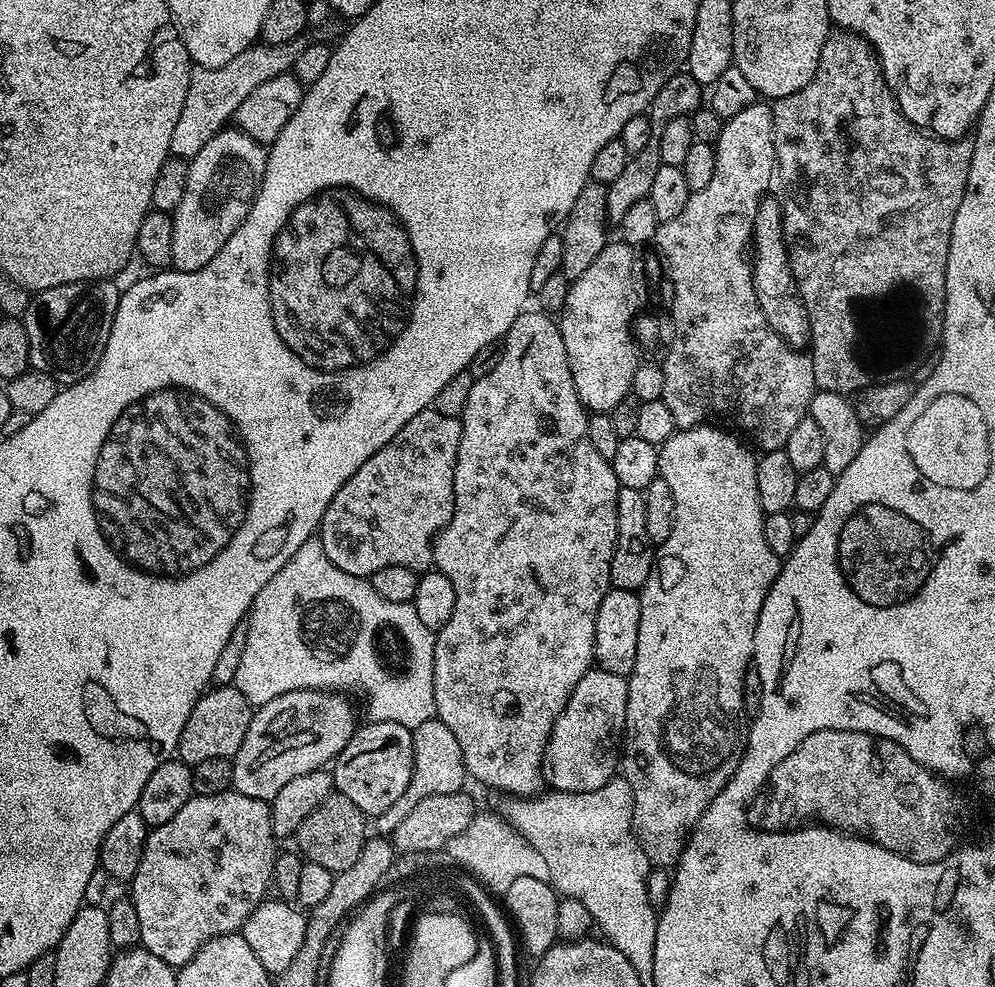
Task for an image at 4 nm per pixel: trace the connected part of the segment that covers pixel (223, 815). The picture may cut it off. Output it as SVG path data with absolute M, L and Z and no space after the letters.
M235 790L209 796L193 795L192 799L186 802L186 806L182 806L182 810L178 810L178 814L174 814L174 818L169 824L155 825L149 831L148 841L142 850L142 862L138 862L138 870L130 882L132 908L136 911L136 928L140 931L139 943L147 952L162 958L162 962L179 970L191 962L194 954L198 954L198 950L207 940L213 940L215 936L231 936L239 933L244 927L246 918L250 918L250 914L260 905L261 900L267 897L267 888L271 885L274 862L278 855L276 844L278 844L278 838L272 833L272 806L269 801L250 798Z

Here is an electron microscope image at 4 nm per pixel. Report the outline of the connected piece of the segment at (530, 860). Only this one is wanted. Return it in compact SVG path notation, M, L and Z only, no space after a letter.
M481 811L454 838L450 838L447 849L452 851L451 857L457 863L464 860L469 865L467 872L480 882L492 894L503 894L518 878L542 878L550 881L550 870L546 867L546 858L518 834L495 811Z

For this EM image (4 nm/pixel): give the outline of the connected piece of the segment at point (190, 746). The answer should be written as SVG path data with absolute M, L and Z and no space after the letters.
M209 687L198 698L194 710L190 710L190 718L186 718L186 726L182 726L175 755L183 764L195 766L210 759L227 760L235 756L238 746L242 746L242 738L246 738L246 730L250 730L254 708L239 687L216 687Z

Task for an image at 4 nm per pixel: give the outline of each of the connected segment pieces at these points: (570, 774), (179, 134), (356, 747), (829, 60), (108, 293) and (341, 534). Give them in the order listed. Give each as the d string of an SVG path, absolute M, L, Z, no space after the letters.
M593 667L581 678L578 686L568 696L562 714L552 727L552 737L544 751L542 776L548 780L557 792L589 792L606 786L606 782L614 779L618 772L618 765L622 760L622 737L626 722L626 702L628 701L628 682L625 677L610 674L600 667Z
M304 38L281 44L257 42L251 48L242 50L238 58L230 58L226 66L193 67L190 86L186 90L186 102L182 102L182 114L174 126L174 135L170 137L171 155L186 161L192 160L198 150L202 150L202 146L210 142L210 138L224 131L229 121L235 117L238 106L242 106L242 102L246 102L246 98L250 98L251 92L258 90L262 82L270 82L270 78L278 78L292 72L298 54L306 50L308 43Z
M373 720L357 727L350 742L346 742L344 749L332 761L330 771L335 791L350 798L350 802L354 802L365 817L371 818L390 810L390 806L402 798L406 786L410 786L413 766L412 728L398 722Z
M836 30L829 35L828 41L822 46L822 54L818 58L818 70L814 74L812 81L802 90L790 94L786 98L775 101L771 105L772 121L774 122L774 150L776 151L776 170L775 179L778 181L778 197L781 206L781 218L784 220L784 240L792 247L792 256L788 259L792 268L796 268L796 276L800 279L800 288L804 288L804 302L808 303L808 312L812 312L812 328L816 332L815 338L810 341L810 355L814 366L814 382L817 389L821 392L843 392L845 394L858 394L864 388L869 388L875 384L885 384L895 380L906 380L915 377L915 372L937 355L944 338L944 303L946 302L946 262L948 261L948 247L952 237L952 227L954 226L954 214L960 211L960 203L964 197L964 191L968 187L968 175L970 174L970 162L972 161L973 141L968 138L958 140L939 139L912 124L900 112L896 104L896 98L892 91L888 89L888 83L880 75L880 62L876 58L876 53L872 51L871 44L863 36L857 36L855 32L847 30Z
M111 279L79 284L63 284L54 286L45 292L37 292L32 296L30 306L22 318L26 338L30 342L29 365L42 374L50 374L57 385L75 384L77 380L86 378L98 366L102 354L106 350L106 342L110 338L110 326L114 326L114 314L118 310L121 289L112 285Z
M431 406L414 414L334 494L318 529L326 558L338 570L365 578L382 566L427 565L432 559L432 541L454 514L454 470L461 442L457 417L438 414Z

